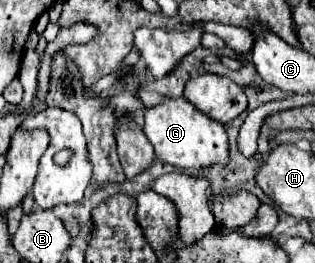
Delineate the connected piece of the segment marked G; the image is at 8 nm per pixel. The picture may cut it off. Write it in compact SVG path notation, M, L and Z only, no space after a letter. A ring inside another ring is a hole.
M167 98L165 104L145 112L145 136L155 148L155 154L175 168L209 168L229 164L229 140L225 126L201 114L185 98Z

